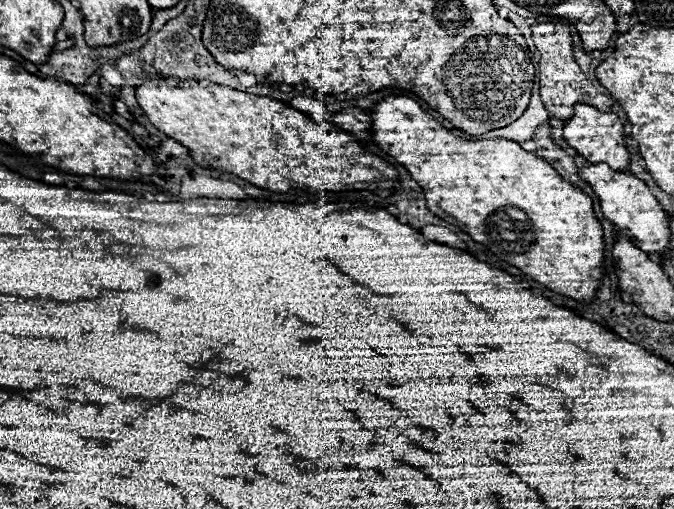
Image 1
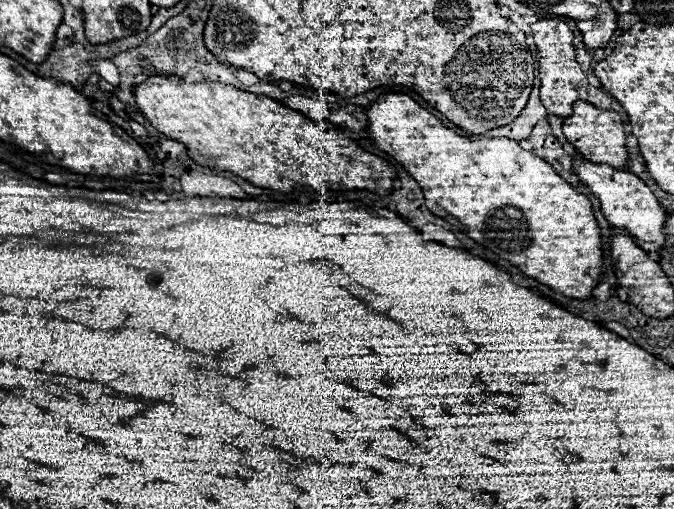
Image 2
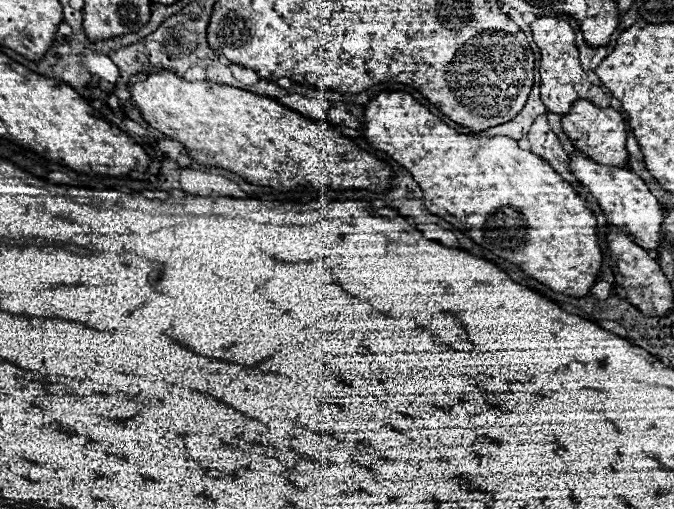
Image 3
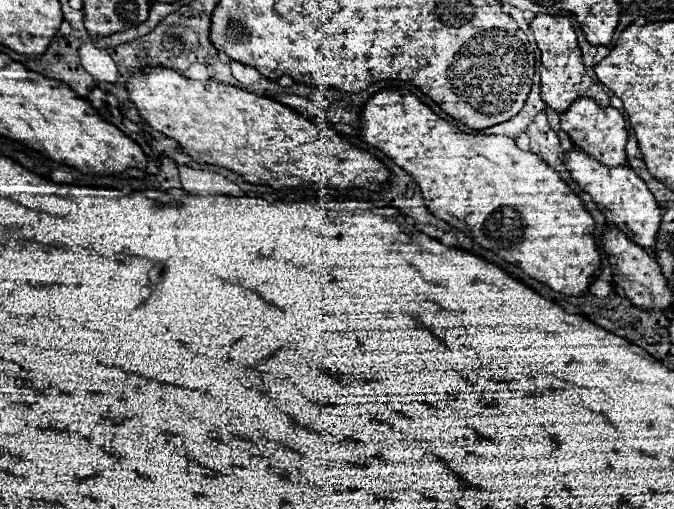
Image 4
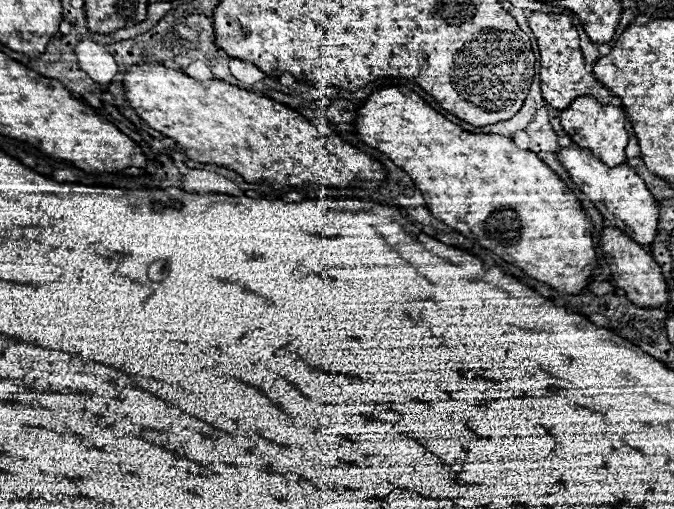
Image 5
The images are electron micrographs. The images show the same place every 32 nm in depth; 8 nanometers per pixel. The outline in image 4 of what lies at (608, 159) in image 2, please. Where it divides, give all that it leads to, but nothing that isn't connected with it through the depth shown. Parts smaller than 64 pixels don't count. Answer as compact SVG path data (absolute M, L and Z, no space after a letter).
M580 98L574 100L572 106L560 114L560 122L562 122L562 130L570 136L570 140L598 162L604 162L606 166L626 164L624 148L628 142L628 130L626 130L626 120L618 108L612 106L602 108L590 98Z

